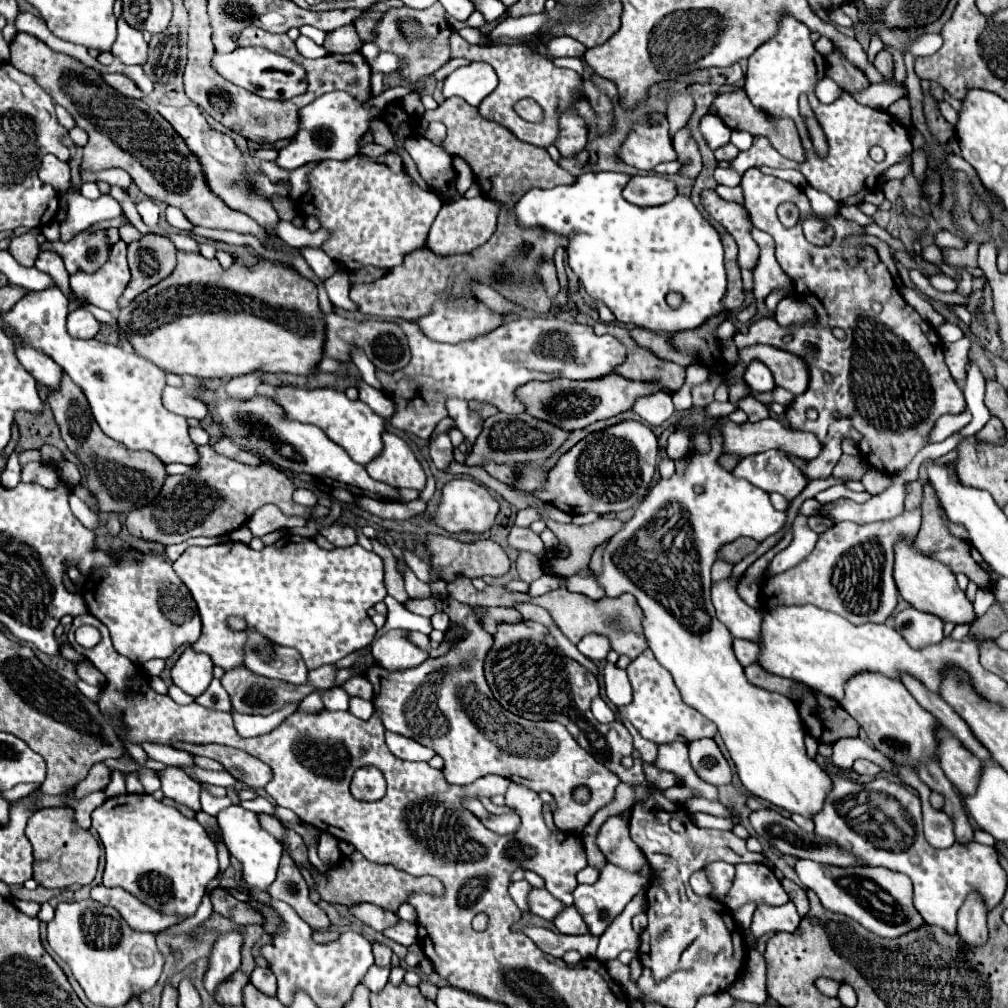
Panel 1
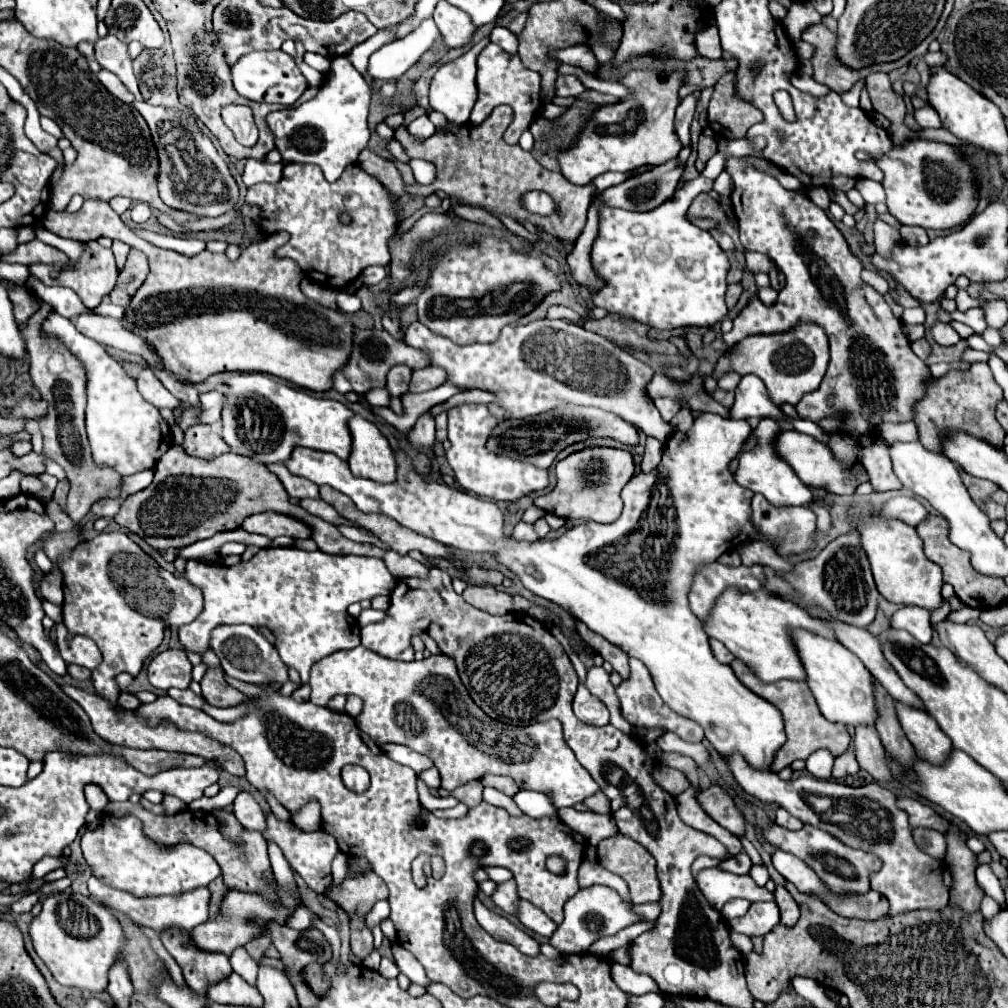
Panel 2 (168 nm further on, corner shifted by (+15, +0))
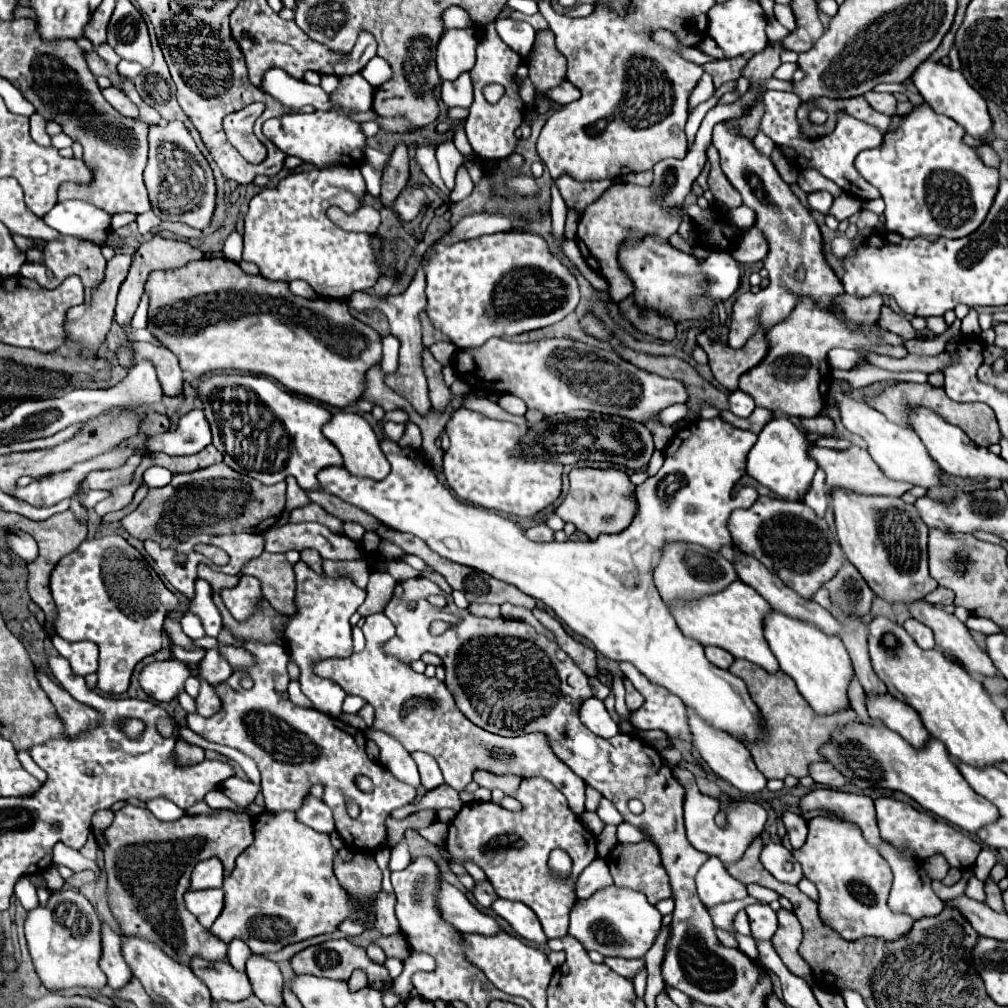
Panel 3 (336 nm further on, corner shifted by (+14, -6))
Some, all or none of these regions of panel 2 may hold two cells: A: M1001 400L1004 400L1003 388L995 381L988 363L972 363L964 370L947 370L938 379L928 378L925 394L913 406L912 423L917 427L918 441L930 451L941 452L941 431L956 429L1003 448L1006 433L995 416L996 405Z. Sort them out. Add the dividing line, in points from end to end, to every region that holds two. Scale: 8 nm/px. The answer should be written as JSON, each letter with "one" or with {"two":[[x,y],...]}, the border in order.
{"A":"one"}

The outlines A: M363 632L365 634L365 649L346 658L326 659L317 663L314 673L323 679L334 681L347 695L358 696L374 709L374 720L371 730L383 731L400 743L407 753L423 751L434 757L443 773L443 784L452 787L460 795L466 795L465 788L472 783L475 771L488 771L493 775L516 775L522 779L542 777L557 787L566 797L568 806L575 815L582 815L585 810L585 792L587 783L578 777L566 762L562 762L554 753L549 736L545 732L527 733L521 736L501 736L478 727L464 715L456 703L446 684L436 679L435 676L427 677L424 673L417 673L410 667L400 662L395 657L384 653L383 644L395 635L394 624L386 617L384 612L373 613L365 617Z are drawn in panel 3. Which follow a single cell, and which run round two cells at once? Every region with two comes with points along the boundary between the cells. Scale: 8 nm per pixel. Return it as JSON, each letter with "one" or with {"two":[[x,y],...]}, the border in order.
{"A":"one"}

